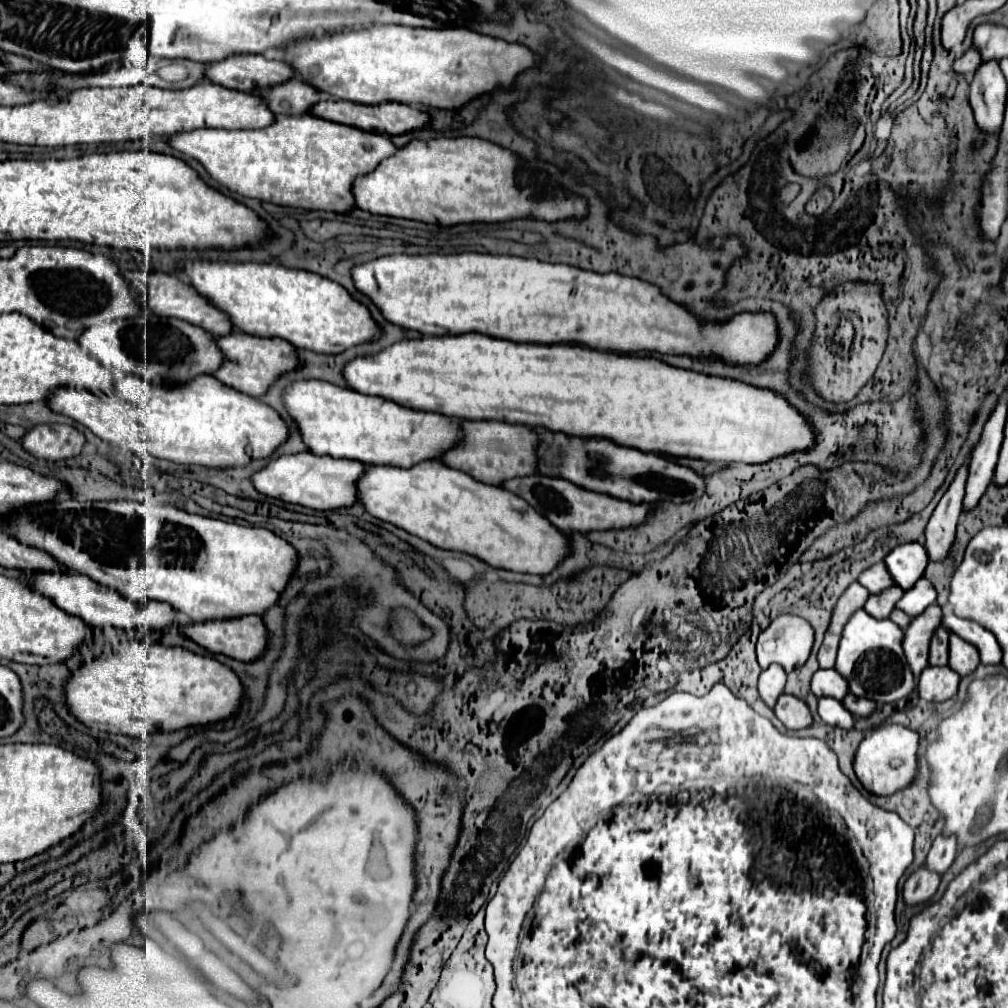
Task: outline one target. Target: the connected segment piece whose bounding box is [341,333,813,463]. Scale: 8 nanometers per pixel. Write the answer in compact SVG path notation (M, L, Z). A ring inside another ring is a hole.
M481 333L403 339L375 355L355 357L345 363L341 373L349 389L385 397L409 409L433 411L455 419L495 419L527 427L549 427L551 431L581 437L605 437L625 447L673 457L759 463L785 451L813 445L809 423L781 395L769 389L671 367L655 357L617 355L581 345L515 343Z

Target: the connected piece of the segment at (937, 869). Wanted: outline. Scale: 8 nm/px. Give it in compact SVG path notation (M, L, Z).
M937 837L933 841L933 847L927 855L927 861L925 861L925 867L937 875L943 875L951 863L955 861L955 855L957 855L957 845L953 841L953 837Z

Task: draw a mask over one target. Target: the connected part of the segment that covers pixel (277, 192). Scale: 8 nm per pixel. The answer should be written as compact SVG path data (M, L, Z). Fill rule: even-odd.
M275 115L273 123L263 129L245 129L245 131L227 131L227 129L193 129L175 133L169 137L169 145L199 161L207 173L223 187L259 201L285 205L285 207L301 207L301 209L325 209L335 213L345 213L355 207L351 195L351 181L375 169L377 161L393 155L397 147L379 133L369 133L361 129L353 129L349 125L325 121L313 115Z

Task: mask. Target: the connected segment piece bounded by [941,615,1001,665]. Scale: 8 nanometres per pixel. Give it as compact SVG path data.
M943 615L941 625L949 629L951 633L963 637L971 645L979 649L981 663L983 665L999 665L1001 663L1001 647L991 631L981 627L977 621L971 619L961 619L957 615Z

